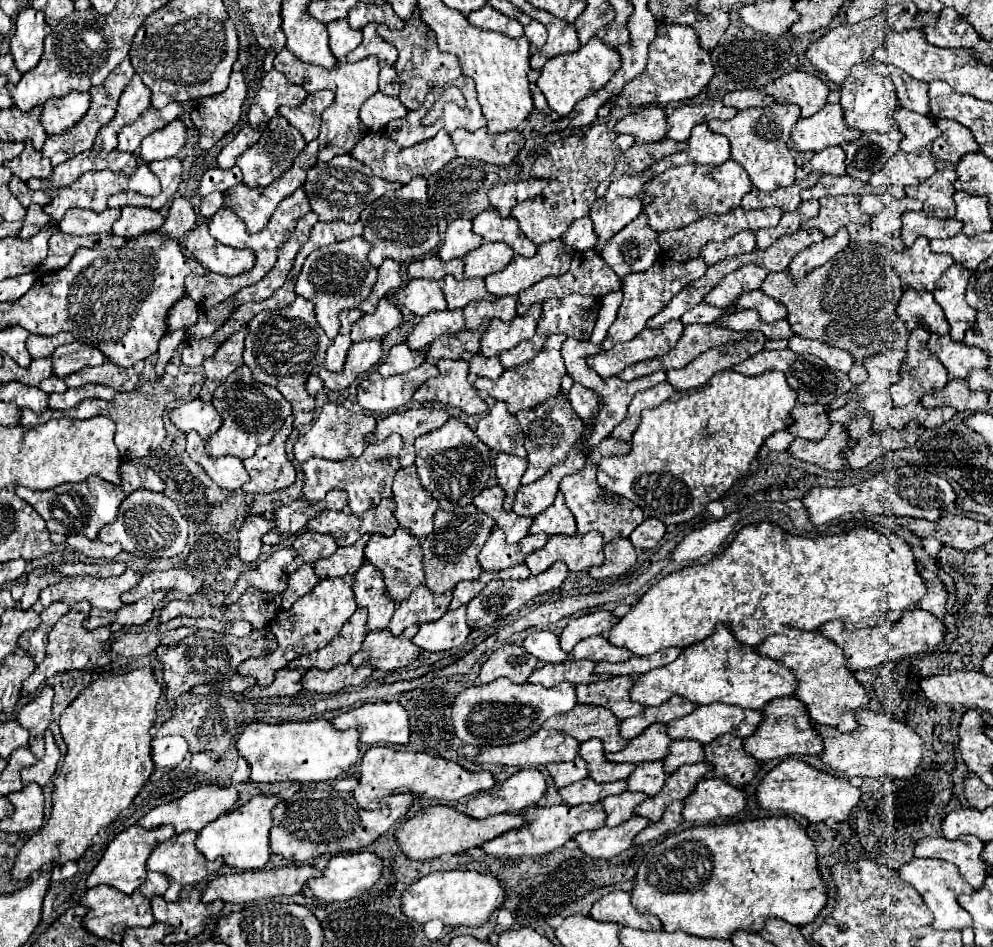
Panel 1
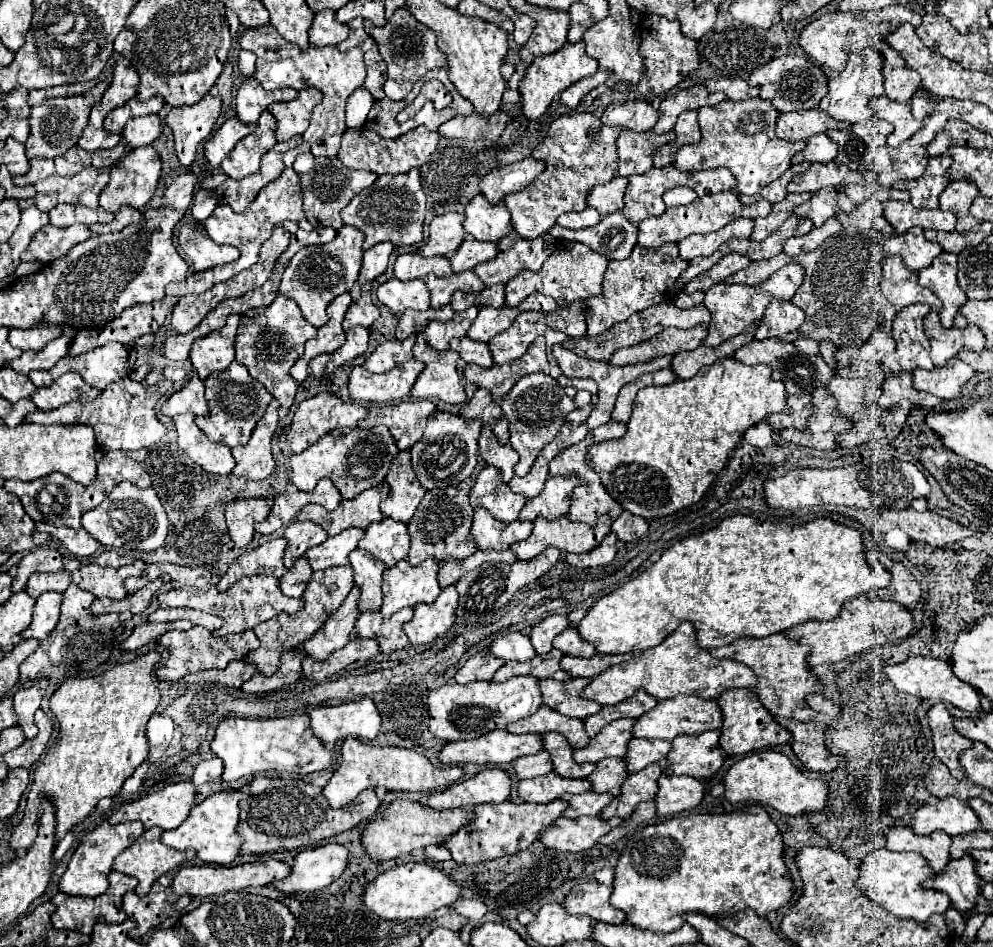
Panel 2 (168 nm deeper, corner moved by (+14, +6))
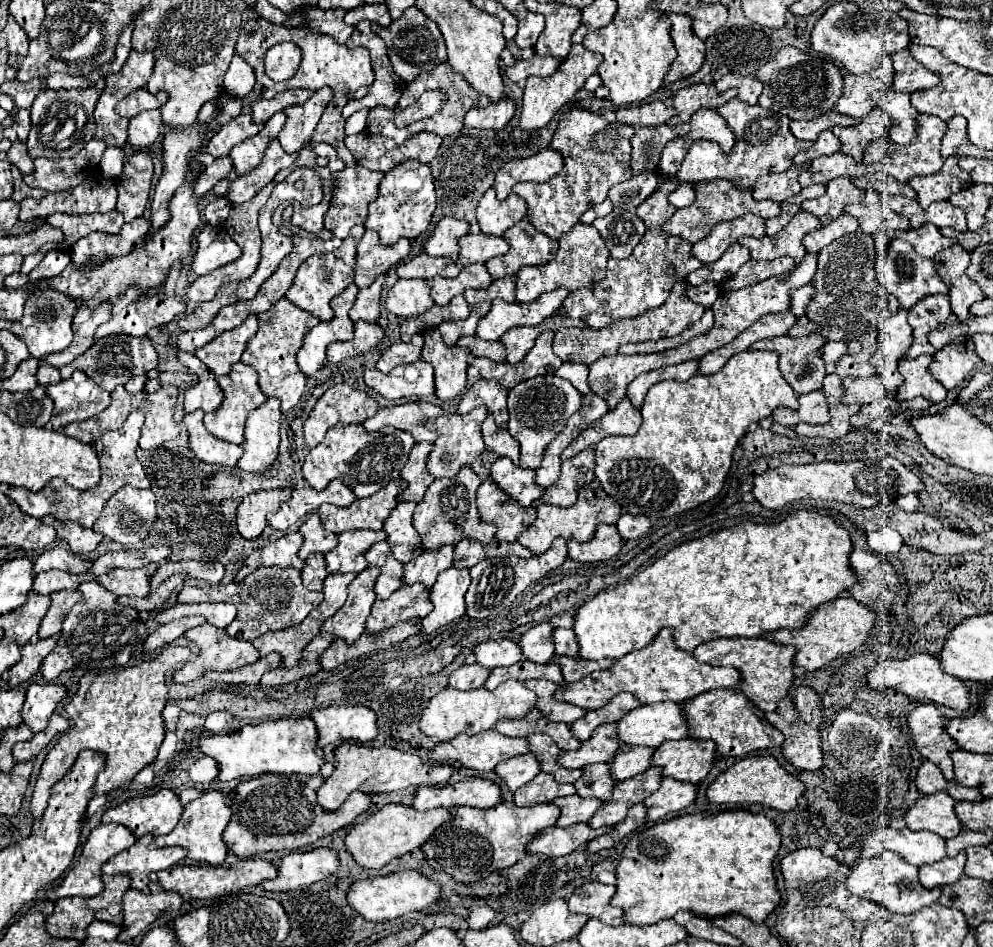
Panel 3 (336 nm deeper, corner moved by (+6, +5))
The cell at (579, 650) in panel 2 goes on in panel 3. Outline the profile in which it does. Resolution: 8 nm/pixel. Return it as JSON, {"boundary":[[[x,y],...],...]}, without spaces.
{"boundary":[[[558,627],[552,631],[552,639],[554,639],[554,653],[556,655],[578,657],[578,643],[576,643],[576,635],[572,629]]]}

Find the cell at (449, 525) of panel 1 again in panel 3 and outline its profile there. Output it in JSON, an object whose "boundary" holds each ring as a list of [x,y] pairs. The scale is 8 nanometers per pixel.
{"boundary":[[[462,467],[452,479],[434,479],[434,483],[428,487],[424,499],[416,505],[414,511],[414,527],[422,537],[424,549],[432,551],[440,545],[456,545],[458,541],[470,537],[488,543],[490,537],[494,537],[496,525],[482,521],[476,507],[476,489],[480,487],[480,483],[480,477],[470,467]]]}

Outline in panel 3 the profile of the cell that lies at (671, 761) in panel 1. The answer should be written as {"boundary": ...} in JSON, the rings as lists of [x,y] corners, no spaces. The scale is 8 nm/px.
{"boundary":[[[620,745],[620,753],[614,755],[614,761],[610,765],[610,775],[616,777],[616,781],[630,779],[646,771],[650,767],[650,749],[648,747],[632,747],[632,745]]]}

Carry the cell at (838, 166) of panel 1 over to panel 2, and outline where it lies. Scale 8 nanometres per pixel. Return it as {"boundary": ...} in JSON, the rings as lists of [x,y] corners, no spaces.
{"boundary":[[[816,134],[808,140],[806,148],[792,158],[792,164],[798,164],[798,162],[828,164],[836,158],[836,152],[838,152],[838,146],[826,134]]]}

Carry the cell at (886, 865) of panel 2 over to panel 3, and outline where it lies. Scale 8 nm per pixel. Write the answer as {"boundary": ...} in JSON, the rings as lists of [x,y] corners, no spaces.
{"boundary":[[[886,851],[874,859],[860,859],[850,867],[846,877],[846,889],[858,897],[876,901],[892,913],[914,913],[938,901],[940,891],[928,891],[918,881],[918,867],[906,863],[902,857]]]}

